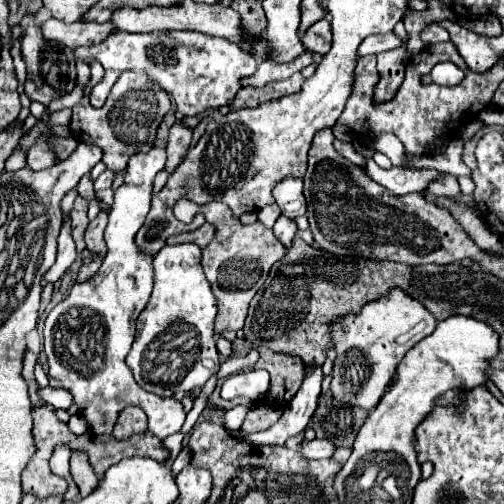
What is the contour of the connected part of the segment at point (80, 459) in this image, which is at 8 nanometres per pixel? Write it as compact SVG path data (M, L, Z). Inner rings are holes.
M81 452L71 454L71 476L73 476L73 480L79 488L79 494L83 498L89 496L99 484L93 468L89 468L89 462L85 460L85 456L81 456Z

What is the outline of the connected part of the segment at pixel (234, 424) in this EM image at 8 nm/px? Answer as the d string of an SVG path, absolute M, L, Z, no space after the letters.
M235 406L231 410L223 410L223 426L227 430L239 430L247 412L249 412L247 406Z

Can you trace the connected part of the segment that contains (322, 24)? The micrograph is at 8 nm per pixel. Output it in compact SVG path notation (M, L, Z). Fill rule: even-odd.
M319 20L315 22L303 36L303 44L309 52L317 52L317 54L327 54L331 50L331 24L329 20Z

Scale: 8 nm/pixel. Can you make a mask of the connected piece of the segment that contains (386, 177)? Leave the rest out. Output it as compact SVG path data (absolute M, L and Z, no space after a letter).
M367 158L365 174L369 174L371 180L375 180L377 184L385 186L387 190L391 190L399 196L407 194L407 192L423 192L427 188L429 180L433 180L437 176L435 170L409 170L409 168L383 170L375 164L373 158Z

